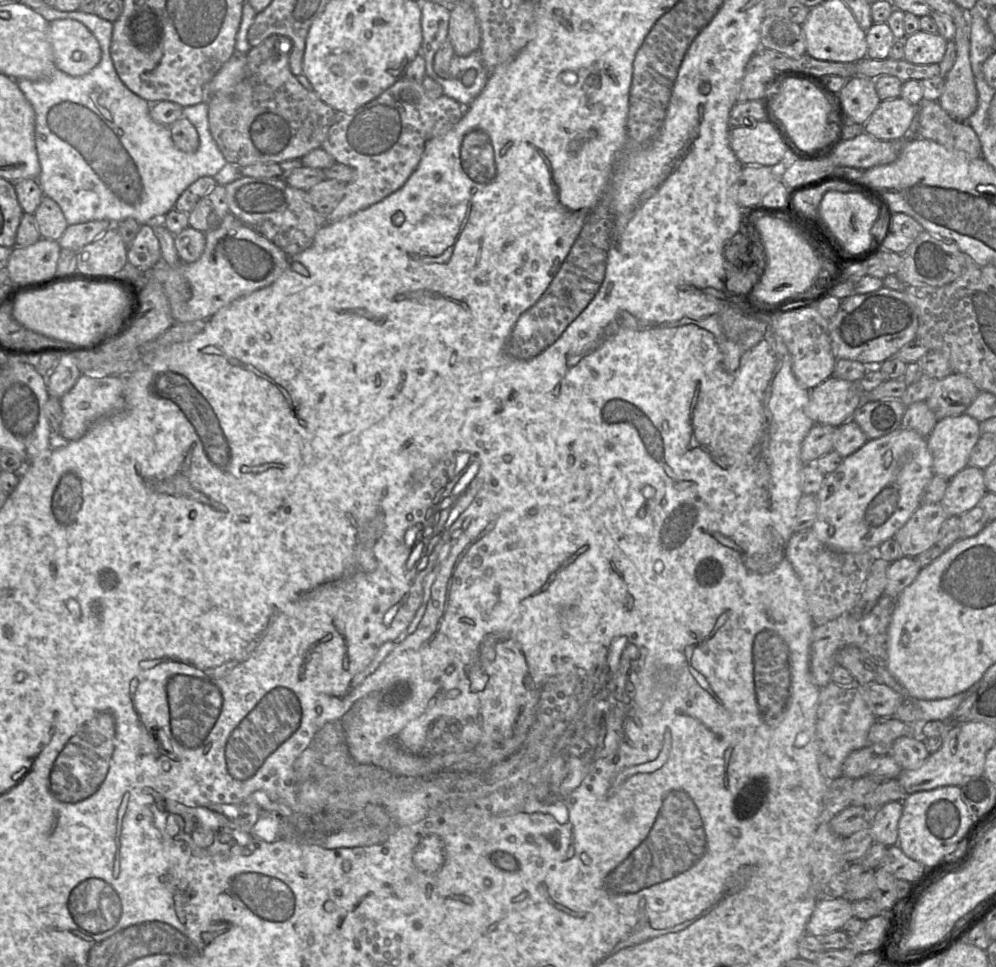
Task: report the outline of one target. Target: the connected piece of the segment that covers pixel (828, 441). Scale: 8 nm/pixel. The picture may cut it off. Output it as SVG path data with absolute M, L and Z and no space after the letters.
M814 424L801 445L800 457L804 465L813 464L818 458L833 450L835 427Z

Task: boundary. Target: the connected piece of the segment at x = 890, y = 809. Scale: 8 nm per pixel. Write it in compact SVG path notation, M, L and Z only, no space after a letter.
M891 801L871 813L868 828L874 842L886 847L897 845L898 823L902 809L902 801Z

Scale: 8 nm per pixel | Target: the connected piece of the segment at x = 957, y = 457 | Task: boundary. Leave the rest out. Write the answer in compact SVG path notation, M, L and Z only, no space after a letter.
M965 413L938 420L926 438L928 449L933 458L934 474L951 479L969 465L971 452L980 436L980 422Z

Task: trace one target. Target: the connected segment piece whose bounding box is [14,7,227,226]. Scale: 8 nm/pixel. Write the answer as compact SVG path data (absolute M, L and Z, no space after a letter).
M55 7L34 10L49 23L57 19L73 19L83 23L101 47L100 62L82 76L70 76L54 68L49 76L39 80L14 79L35 112L35 145L40 163L37 180L44 195L59 205L68 226L97 220L116 225L127 218L133 218L141 225L154 223L174 208L178 197L192 183L204 176L214 177L226 165L227 160L210 133L207 102L183 108L183 117L194 125L199 135L198 149L187 153L176 147L170 128L151 117L151 103L133 93L121 81L110 53L111 21L79 10L61 11Z

